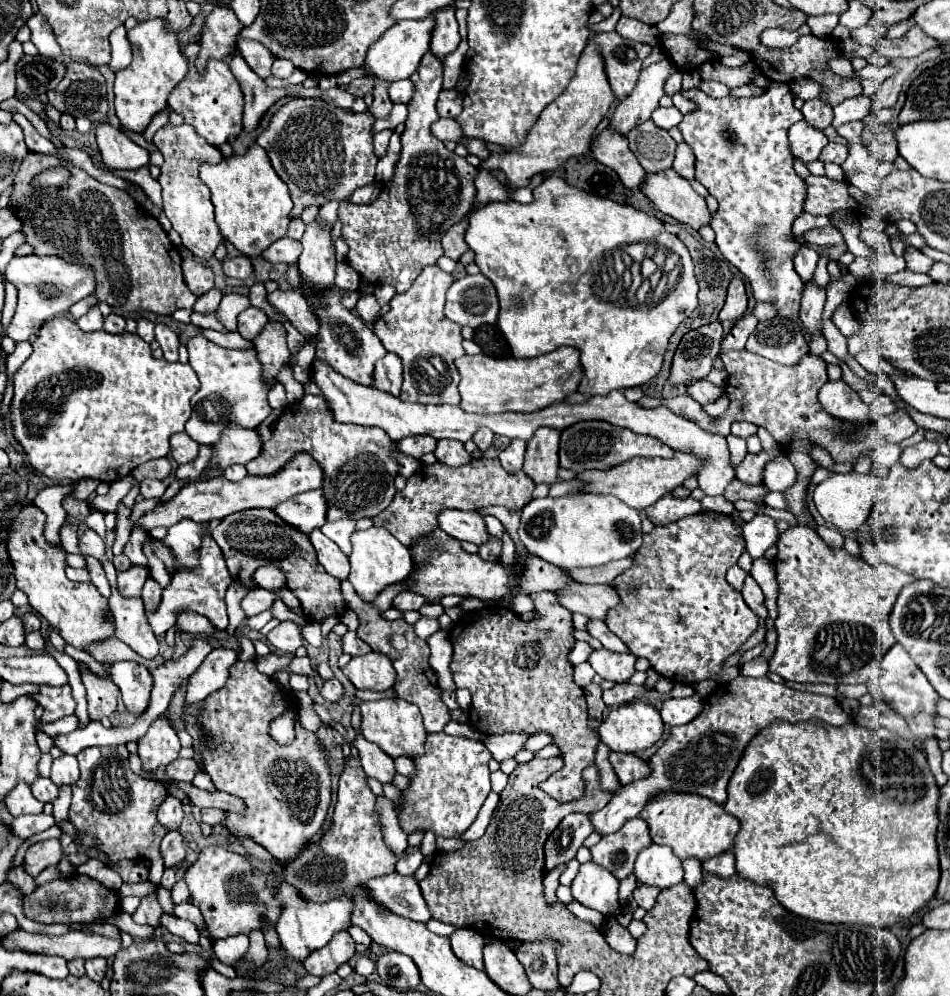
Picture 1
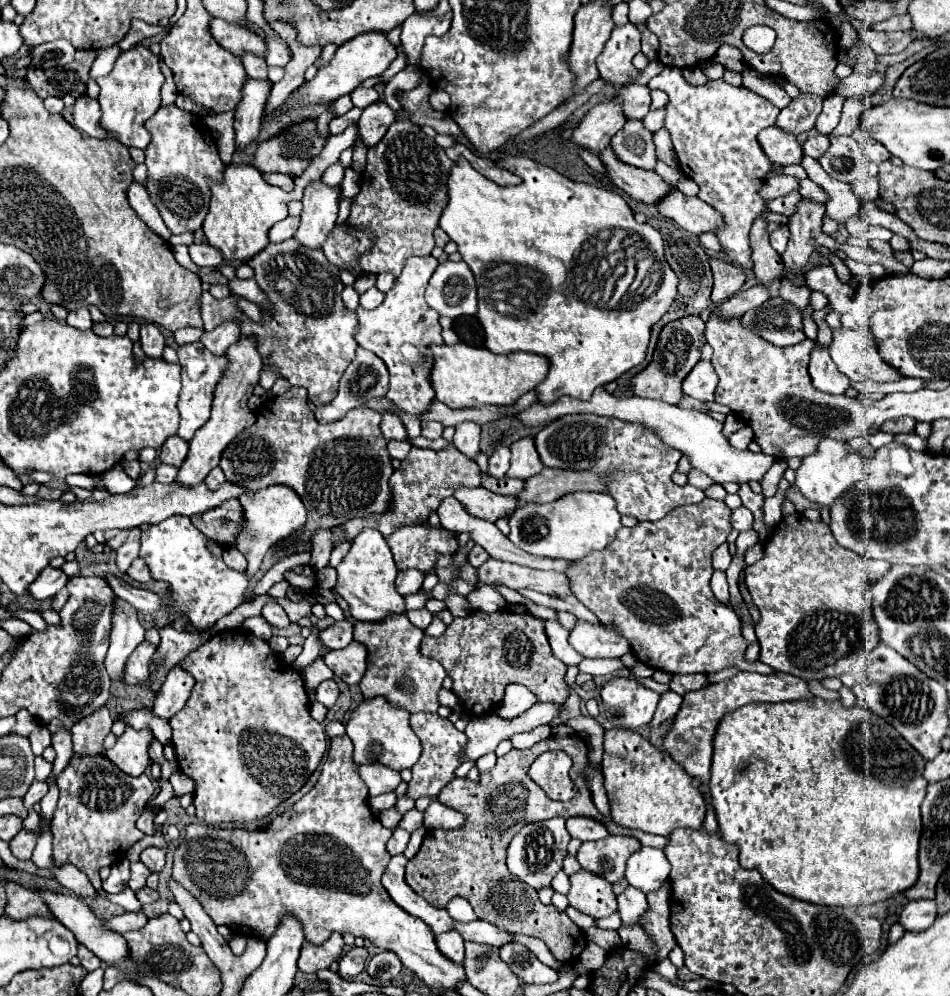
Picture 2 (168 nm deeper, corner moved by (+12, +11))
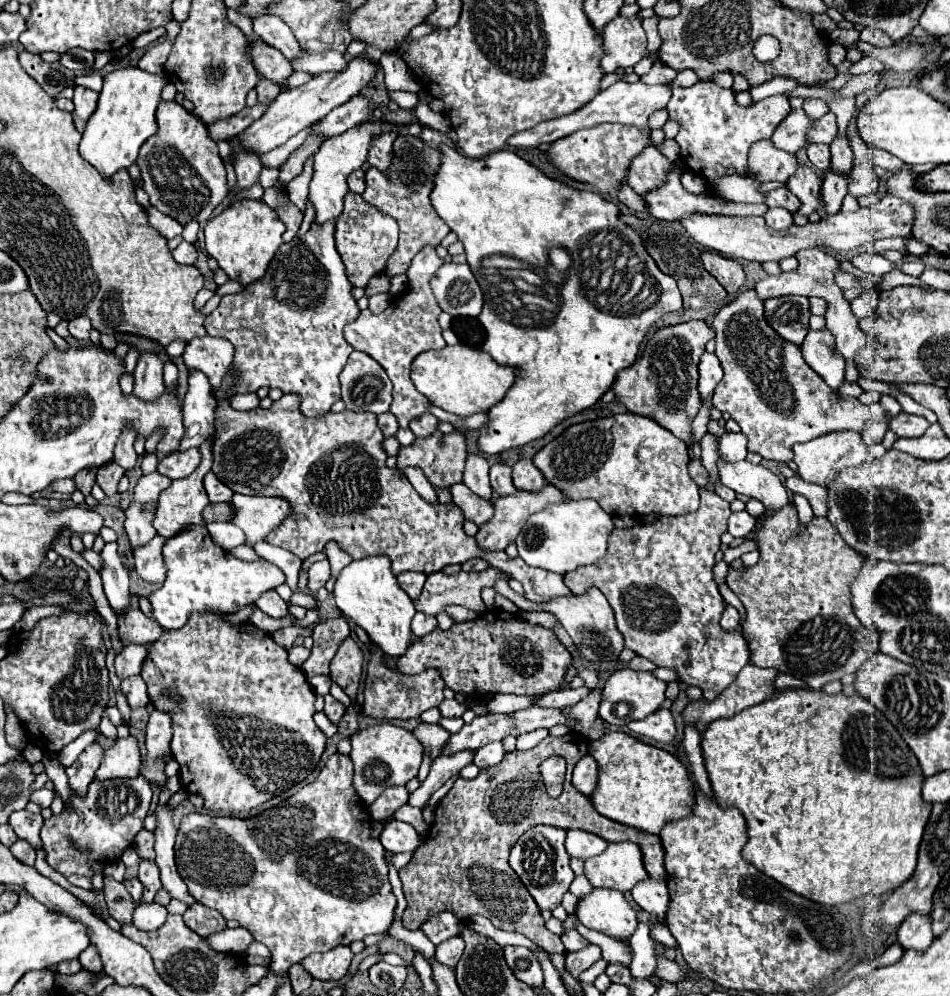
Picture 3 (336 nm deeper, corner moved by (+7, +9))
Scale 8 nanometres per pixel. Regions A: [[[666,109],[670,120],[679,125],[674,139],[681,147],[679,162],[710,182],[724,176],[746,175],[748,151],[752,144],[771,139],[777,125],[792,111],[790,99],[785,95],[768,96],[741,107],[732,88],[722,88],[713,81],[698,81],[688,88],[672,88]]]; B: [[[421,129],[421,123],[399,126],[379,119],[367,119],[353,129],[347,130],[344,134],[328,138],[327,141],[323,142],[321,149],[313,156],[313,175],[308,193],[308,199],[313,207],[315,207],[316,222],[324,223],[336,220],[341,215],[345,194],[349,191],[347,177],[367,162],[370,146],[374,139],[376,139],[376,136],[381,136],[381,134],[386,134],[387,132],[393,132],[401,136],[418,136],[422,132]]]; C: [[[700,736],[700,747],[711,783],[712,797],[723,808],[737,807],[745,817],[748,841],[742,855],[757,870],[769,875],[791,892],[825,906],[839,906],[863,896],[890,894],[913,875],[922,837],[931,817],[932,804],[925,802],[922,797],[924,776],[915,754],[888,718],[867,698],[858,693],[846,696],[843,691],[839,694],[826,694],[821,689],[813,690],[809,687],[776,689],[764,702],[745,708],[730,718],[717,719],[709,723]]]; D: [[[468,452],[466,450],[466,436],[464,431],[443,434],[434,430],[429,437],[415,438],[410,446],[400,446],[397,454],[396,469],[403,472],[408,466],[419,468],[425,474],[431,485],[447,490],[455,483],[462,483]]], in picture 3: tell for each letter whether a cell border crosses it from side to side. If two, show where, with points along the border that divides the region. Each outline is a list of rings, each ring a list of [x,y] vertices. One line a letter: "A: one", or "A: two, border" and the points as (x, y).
A: one
B: one
C: one
D: one

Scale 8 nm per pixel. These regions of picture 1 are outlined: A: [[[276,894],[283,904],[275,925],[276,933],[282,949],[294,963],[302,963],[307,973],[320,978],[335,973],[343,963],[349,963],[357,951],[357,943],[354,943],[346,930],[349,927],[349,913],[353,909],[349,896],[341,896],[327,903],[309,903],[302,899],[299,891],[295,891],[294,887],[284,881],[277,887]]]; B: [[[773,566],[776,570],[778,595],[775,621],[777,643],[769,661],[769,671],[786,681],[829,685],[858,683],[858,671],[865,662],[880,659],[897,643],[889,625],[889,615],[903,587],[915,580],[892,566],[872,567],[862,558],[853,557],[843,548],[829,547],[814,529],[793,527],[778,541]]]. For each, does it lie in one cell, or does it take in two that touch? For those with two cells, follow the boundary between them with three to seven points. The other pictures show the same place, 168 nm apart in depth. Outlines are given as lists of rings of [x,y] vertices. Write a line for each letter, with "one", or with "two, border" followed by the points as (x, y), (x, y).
A: two, border (345, 930), (340, 930), (325, 945), (314, 950), (303, 961), (303, 964)
B: one

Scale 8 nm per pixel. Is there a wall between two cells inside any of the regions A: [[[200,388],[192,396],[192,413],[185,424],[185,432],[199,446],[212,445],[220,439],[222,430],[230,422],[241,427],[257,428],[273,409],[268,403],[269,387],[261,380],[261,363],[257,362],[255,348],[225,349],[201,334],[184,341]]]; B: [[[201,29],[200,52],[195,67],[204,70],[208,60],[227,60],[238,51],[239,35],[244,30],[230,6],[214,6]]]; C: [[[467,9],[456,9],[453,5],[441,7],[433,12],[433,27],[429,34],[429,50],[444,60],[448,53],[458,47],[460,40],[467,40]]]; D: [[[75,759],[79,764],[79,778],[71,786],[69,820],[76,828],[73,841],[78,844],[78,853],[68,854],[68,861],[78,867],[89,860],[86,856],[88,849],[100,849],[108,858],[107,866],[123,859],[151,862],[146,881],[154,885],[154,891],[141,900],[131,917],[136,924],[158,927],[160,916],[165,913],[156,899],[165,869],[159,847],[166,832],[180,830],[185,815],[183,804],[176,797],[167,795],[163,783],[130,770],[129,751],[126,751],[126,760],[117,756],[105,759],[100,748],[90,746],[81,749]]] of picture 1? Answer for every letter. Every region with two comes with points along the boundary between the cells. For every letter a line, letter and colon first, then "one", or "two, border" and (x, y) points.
A: one
B: one
C: two, border (455, 8), (453, 15), (458, 25), (458, 34), (461, 39)
D: two, border (167, 795), (156, 811), (156, 820), (166, 831)

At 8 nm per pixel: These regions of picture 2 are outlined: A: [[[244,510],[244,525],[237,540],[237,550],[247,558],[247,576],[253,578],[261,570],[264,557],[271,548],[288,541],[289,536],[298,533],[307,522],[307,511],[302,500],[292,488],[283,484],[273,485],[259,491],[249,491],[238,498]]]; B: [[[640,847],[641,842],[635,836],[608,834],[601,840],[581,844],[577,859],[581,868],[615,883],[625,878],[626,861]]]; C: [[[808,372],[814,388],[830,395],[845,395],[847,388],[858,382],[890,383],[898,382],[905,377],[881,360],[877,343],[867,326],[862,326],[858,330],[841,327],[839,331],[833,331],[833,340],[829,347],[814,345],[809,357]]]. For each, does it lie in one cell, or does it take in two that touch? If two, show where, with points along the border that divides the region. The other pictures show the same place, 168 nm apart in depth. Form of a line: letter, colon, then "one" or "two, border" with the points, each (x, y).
A: one
B: one
C: two, border (829, 347), (828, 352), (832, 361), (851, 383)

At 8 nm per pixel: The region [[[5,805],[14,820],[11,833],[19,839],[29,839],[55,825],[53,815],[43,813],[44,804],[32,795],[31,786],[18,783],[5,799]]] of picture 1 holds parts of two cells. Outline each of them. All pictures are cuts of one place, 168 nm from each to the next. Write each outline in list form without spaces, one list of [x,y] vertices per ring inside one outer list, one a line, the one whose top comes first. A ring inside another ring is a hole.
[[[18,783],[5,799],[5,805],[12,817],[20,815],[39,815],[43,813],[44,804],[32,795],[31,786]]]
[[[40,813],[39,815],[20,815],[15,817],[11,825],[11,833],[19,839],[29,839],[32,835],[42,833],[55,825],[53,815]]]

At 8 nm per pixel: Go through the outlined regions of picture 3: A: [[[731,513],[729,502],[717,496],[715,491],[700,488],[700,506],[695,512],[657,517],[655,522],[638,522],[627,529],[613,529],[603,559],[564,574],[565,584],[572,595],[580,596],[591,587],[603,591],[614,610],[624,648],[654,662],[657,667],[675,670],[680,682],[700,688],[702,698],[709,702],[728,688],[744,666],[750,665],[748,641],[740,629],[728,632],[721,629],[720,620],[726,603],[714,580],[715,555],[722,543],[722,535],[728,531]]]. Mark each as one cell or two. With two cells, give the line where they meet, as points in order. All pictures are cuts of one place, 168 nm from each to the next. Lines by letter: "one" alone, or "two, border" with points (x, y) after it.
A: one

